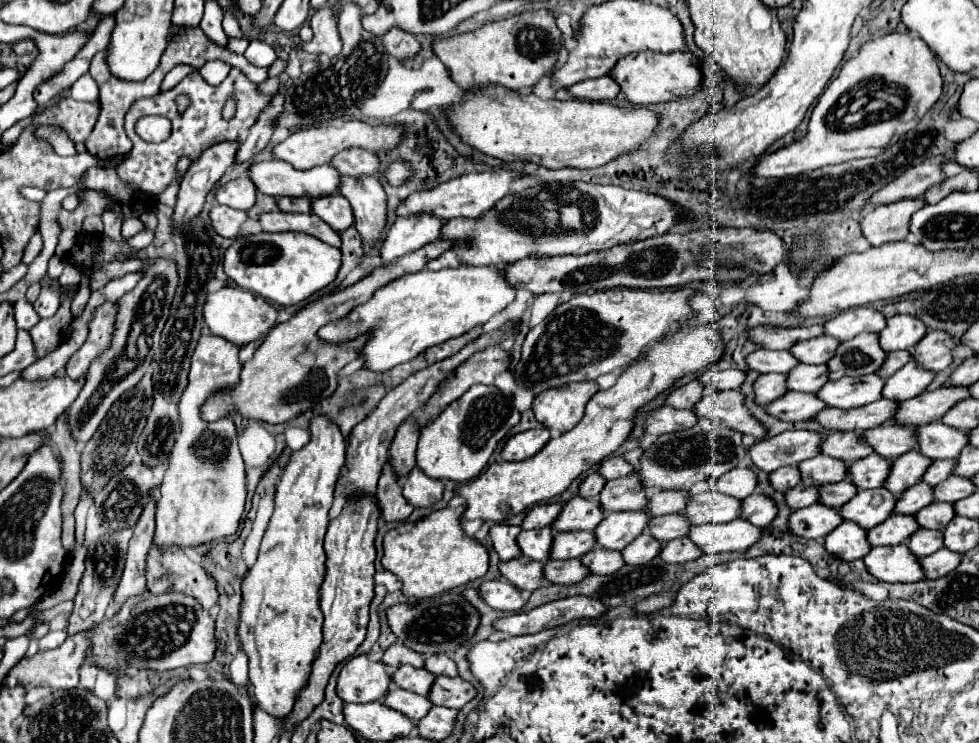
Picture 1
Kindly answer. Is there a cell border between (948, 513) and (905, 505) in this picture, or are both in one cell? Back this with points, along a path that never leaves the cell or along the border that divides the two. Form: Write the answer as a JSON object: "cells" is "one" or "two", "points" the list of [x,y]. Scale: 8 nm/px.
{"cells":"two","points":[[914,516],[916,516],[916,513],[918,513],[918,511],[923,510],[924,507],[931,506],[931,504],[935,502]]}

